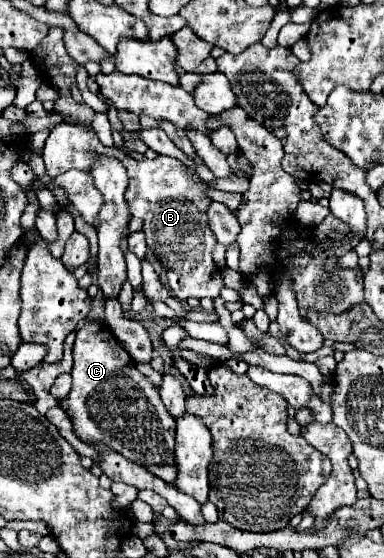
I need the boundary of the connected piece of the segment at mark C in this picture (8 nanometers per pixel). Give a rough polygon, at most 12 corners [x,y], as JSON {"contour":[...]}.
{"contour":[[105,324],[59,408],[85,444],[175,484],[175,418]]}

